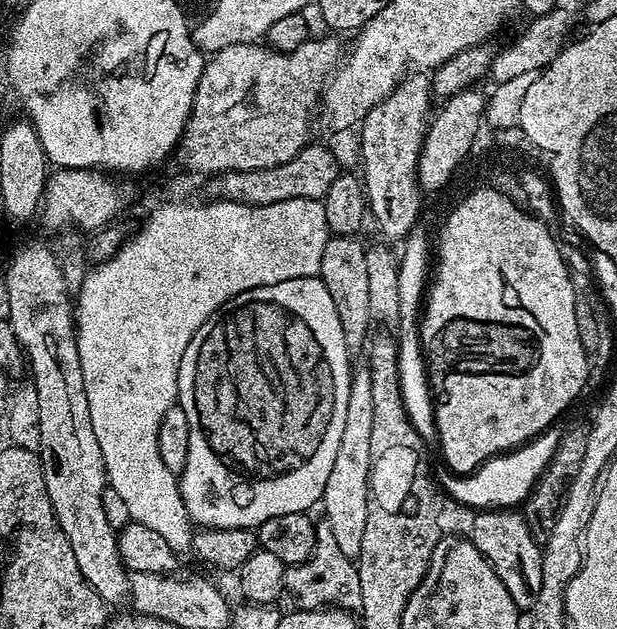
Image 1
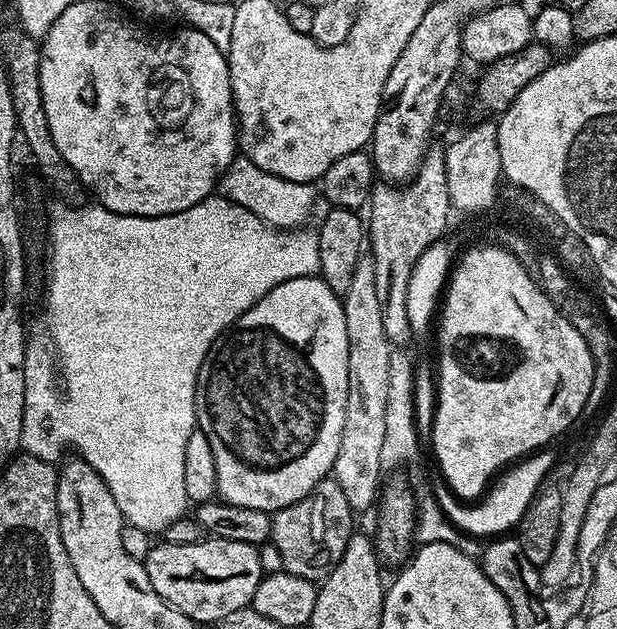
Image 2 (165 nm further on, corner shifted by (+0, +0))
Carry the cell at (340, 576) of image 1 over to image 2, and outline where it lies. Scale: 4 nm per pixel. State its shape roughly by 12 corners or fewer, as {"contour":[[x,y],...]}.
{"contour":[[326,478],[276,513],[283,571],[313,582],[354,535],[342,486]]}

